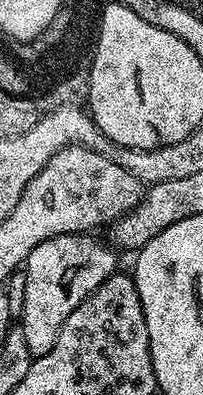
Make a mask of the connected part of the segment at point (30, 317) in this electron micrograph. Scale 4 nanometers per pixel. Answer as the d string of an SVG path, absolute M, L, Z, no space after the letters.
M92 233L50 237L33 249L24 264L26 305L22 305L18 325L26 337L26 349L30 349L33 357L50 353L50 349L54 349L54 341L58 341L58 333L66 317L70 317L70 313L74 313L74 309L78 309L78 305L82 305L82 301L86 301L86 297L90 297L102 281L117 274L117 252L96 237Z

